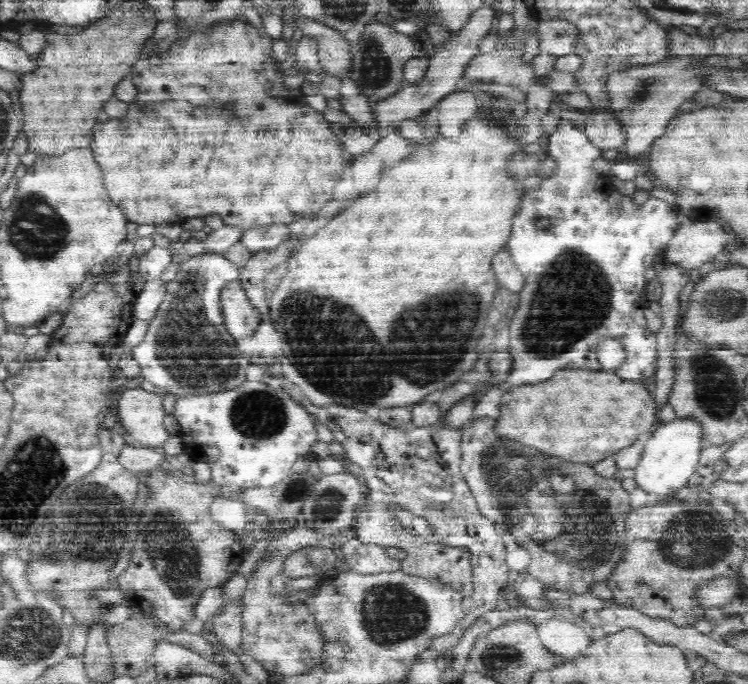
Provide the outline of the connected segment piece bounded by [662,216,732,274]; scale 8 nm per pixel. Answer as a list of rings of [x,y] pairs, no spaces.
[[[685,218],[671,238],[663,262],[675,262],[700,274],[705,263],[724,251],[731,237],[716,218]]]

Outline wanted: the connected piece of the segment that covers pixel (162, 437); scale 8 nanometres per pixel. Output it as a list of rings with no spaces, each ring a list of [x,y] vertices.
[[[130,386],[130,389],[125,389],[117,405],[118,408],[118,423],[124,427],[133,437],[133,442],[142,446],[157,447],[164,444],[170,434],[164,427],[164,404],[162,396],[157,393],[147,392],[141,387]]]

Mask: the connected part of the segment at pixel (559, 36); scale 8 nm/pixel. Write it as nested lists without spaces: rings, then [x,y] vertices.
[[[538,19],[538,21],[539,48],[549,50],[558,56],[574,53],[584,36],[584,32],[577,24],[566,19]]]

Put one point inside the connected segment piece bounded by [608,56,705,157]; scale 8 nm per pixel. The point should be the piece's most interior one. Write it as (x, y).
(645, 99)

